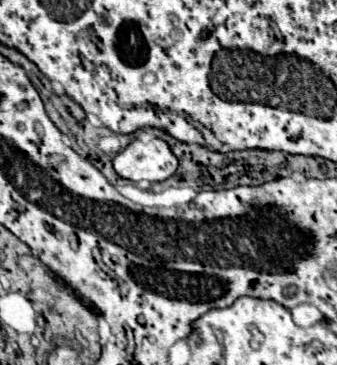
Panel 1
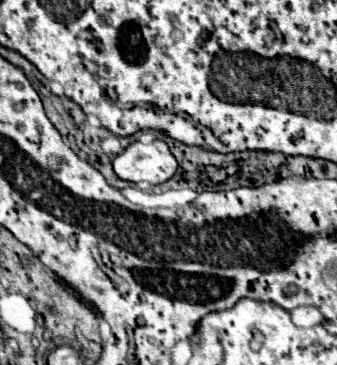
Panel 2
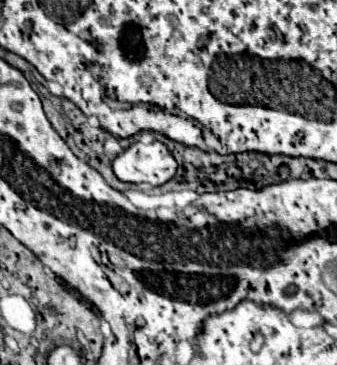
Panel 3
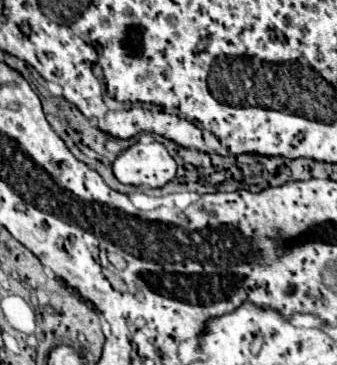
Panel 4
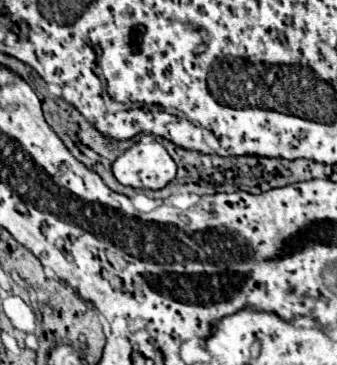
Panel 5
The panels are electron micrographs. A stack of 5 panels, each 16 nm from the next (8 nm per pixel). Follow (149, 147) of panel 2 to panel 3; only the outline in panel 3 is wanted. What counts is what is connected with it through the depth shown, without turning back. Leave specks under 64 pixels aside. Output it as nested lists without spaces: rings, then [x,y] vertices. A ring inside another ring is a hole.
[[[154,140],[150,144],[134,142],[124,152],[120,152],[114,162],[114,174],[128,184],[148,182],[150,186],[160,186],[176,174],[176,160],[164,142]]]

